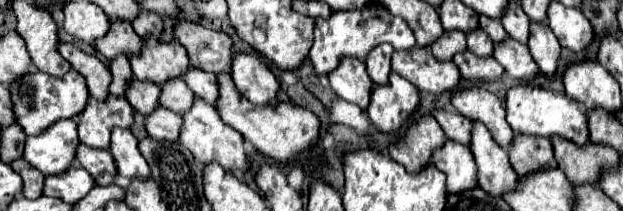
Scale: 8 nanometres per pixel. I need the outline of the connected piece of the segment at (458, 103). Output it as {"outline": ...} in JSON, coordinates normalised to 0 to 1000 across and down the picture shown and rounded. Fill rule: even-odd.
{"outline":[[[751,412],[729,431],[722,479],[732,507],[732,526],[742,536],[745,555],[758,573],[774,573],[806,706],[819,697],[825,621],[812,573],[812,517],[806,479],[793,441],[774,412]]]}

